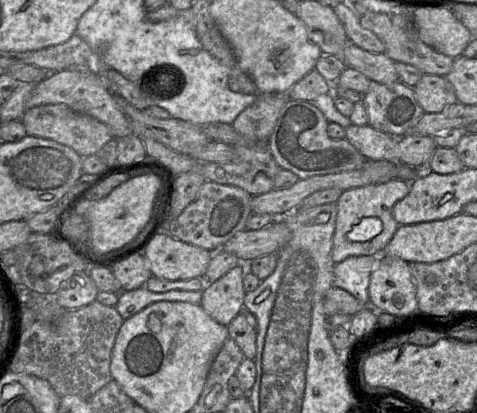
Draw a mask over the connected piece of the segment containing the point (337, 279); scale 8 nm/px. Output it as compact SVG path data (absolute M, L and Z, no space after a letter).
M350 256L334 266L333 286L342 288L360 302L370 305L368 292L370 275L379 261L379 256Z

